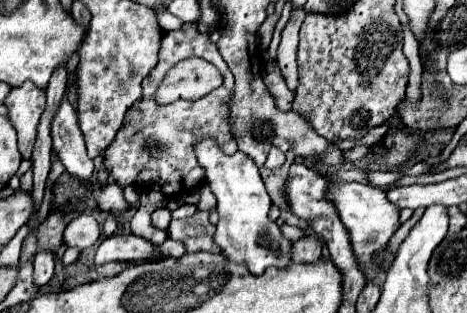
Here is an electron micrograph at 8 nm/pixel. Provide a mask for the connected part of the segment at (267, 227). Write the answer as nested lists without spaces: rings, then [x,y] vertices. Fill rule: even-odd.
[[[211,137],[199,139],[195,147],[197,161],[205,171],[207,185],[217,199],[219,221],[215,225],[213,243],[221,249],[221,255],[233,263],[243,263],[251,275],[261,275],[269,267],[289,267],[293,263],[291,241],[285,239],[281,227],[269,219],[271,197],[267,195],[253,159],[241,151],[237,151],[235,155],[221,153]]]

